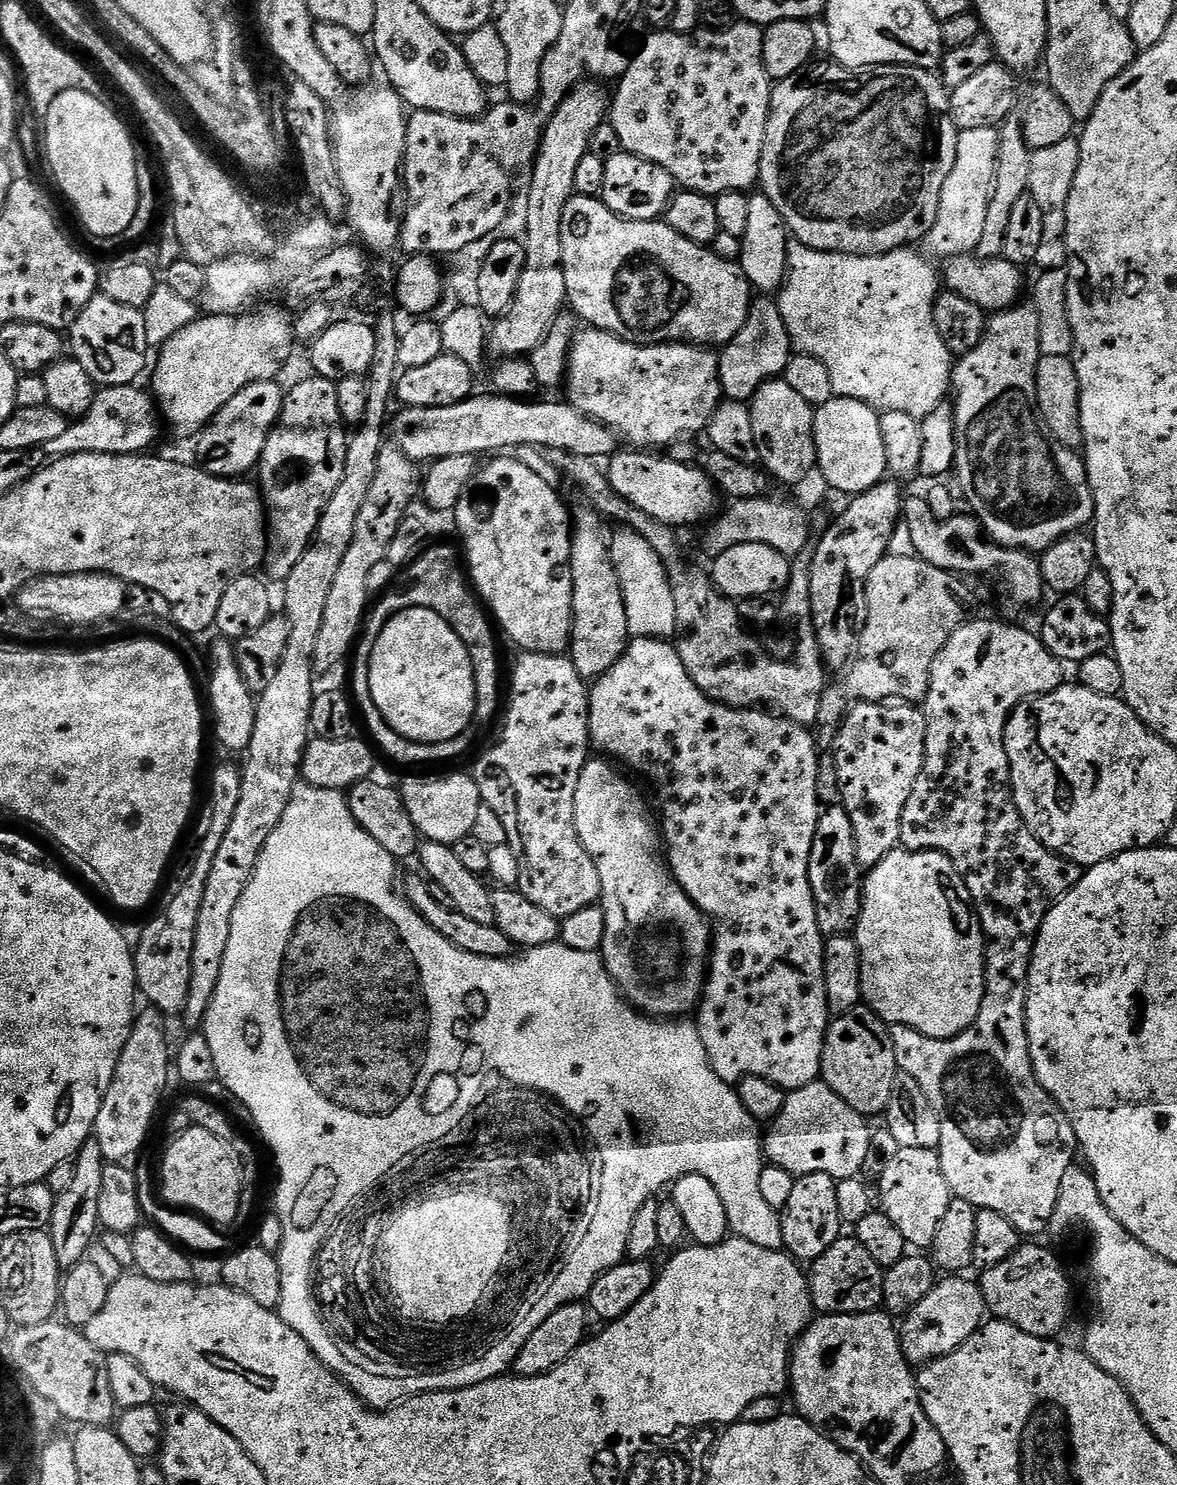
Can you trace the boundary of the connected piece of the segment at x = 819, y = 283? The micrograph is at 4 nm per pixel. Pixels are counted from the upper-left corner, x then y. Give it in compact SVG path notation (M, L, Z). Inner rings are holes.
M792 242L788 245L788 270L784 279L784 285L778 292L778 303L782 318L785 320L786 330L792 340L793 349L799 355L813 356L830 370L830 383L834 385L836 396L860 400L863 404L869 404L881 412L901 412L910 414L915 420L921 421L929 416L939 404L945 403L952 386L952 369L954 357L946 342L942 342L942 334L938 334L938 326L934 326L934 302L942 291L942 280L938 275L938 268L931 264L924 256L919 256L911 247L899 248L886 254L877 256L855 256L854 254L842 254L841 252L819 252L808 248L805 244Z

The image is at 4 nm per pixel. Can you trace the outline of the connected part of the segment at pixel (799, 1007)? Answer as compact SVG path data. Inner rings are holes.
M633 639L623 654L602 675L597 676L588 693L588 739L597 753L619 762L629 764L636 772L641 772L656 787L660 799L660 812L664 815L662 824L662 848L666 853L668 868L672 877L686 890L686 894L698 906L698 910L708 918L711 933L710 967L704 982L704 994L694 1016L702 1046L710 1058L710 1066L718 1078L730 1085L737 1085L745 1076L766 1078L785 1090L815 1084L821 1079L820 1067L824 1053L824 1035L828 1032L830 1013L826 998L826 978L824 977L824 941L826 939L818 926L816 903L808 877L810 850L814 846L814 834L820 821L822 803L816 793L820 784L820 756L816 737L803 724L795 724L779 714L756 708L731 708L712 700L690 678L675 643L667 640Z

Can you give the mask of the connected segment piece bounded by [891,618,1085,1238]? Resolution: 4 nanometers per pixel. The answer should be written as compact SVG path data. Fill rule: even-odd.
M973 618L967 624L963 624L949 638L946 646L942 646L942 650L938 650L932 663L928 696L922 701L924 717L926 718L924 770L918 774L918 782L914 782L914 790L910 790L910 802L906 802L906 810L902 810L902 830L900 831L900 844L909 852L940 852L946 858L950 858L954 870L958 870L958 874L972 899L976 917L980 919L980 929L984 932L984 997L982 998L982 1006L978 1010L978 1018L974 1018L974 1022L965 1032L949 1040L926 1038L915 1032L913 1028L893 1027L891 1034L896 1067L899 1071L910 1074L910 1078L914 1078L914 1082L918 1082L918 1086L922 1086L922 1094L926 1094L926 1098L930 1098L930 1106L934 1106L934 1110L938 1114L938 1122L942 1126L942 1138L938 1149L940 1165L953 1197L957 1200L970 1202L978 1210L985 1208L1002 1214L1006 1218L1006 1222L1010 1222L1010 1226L1017 1228L1021 1237L1024 1238L1036 1238L1039 1237L1036 1236L1039 1232L1045 1231L1047 1233L1049 1231L1054 1218L1054 1210L1058 1206L1058 1190L1062 1178L1065 1176L1066 1170L1070 1170L1074 1166L1075 1160L1072 1159L1078 1156L1076 1135L1070 1118L1066 1118L1066 1114L1054 1102L1052 1095L1040 1085L1032 1069L1030 1046L1028 1045L1028 1027L1026 1026L1026 1002L1028 1001L1028 975L1032 965L1032 951L1036 945L1036 934L1040 930L1040 924L1046 918L1046 914L1051 910L1053 904L1062 899L1084 877L1085 869L1072 860L1065 860L1064 857L1050 851L1028 829L1028 823L1020 817L1020 811L1016 809L1016 799L1012 797L1012 771L1008 765L1004 731L1013 710L1023 700L1031 700L1033 696L1045 696L1046 693L1061 687L1066 680L1064 671L1066 671L1065 665L1056 660L1054 654L1050 654L1050 650L1046 650L1046 646L1040 641L1040 637L1035 631L1027 632L1026 629L1019 628L1016 624L1003 624L1000 620Z

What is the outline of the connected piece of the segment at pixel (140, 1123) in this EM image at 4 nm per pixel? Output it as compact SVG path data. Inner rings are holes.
M151 1006L145 1007L145 1012L135 1017L132 1021L132 1032L128 1036L128 1041L126 1042L126 1046L122 1050L122 1054L118 1058L118 1066L114 1070L114 1082L110 1082L110 1090L106 1090L106 1094L102 1098L102 1106L98 1112L98 1118L95 1119L95 1126L93 1128L93 1137L96 1138L98 1145L102 1151L102 1156L107 1163L125 1163L130 1160L134 1154L138 1153L142 1146L145 1144L148 1138L148 1132L152 1126L152 1122L154 1120L154 1116L156 1111L160 1108L160 1103L164 1100L164 1091L168 1088L168 1072L173 1071L174 1068L174 1060L170 1055L170 1048L168 1052L168 1028L164 1023L166 1023L166 1017L163 1012L158 1011L158 1009L153 1008Z

